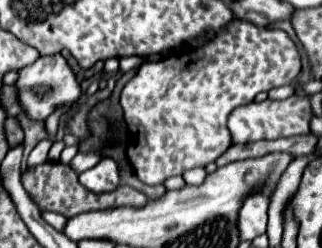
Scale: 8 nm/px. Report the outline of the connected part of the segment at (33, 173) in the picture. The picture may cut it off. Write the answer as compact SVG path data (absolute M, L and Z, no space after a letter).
M46 161L46 163L34 165L34 167L26 167L22 171L22 187L32 197L32 201L38 205L40 213L54 211L54 213L64 215L66 219L70 219L72 215L80 215L84 211L102 211L102 209L124 207L124 205L140 207L142 203L148 201L148 197L144 193L140 193L128 185L120 185L118 189L114 189L110 193L92 193L80 185L78 173L70 165L64 165L60 161Z

